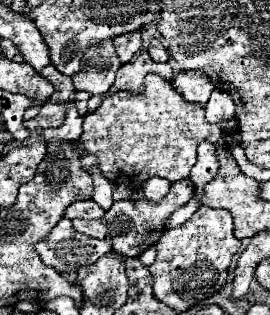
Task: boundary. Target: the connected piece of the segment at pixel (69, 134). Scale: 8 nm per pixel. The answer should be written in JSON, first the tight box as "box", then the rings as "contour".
{"box":[42,100,82,140],"contour":[[[72,100],[68,102],[60,102],[66,108],[66,118],[64,124],[58,128],[48,128],[42,132],[45,140],[58,138],[59,140],[78,140],[80,138],[80,130],[82,130],[82,116],[78,114],[76,106]]]}

